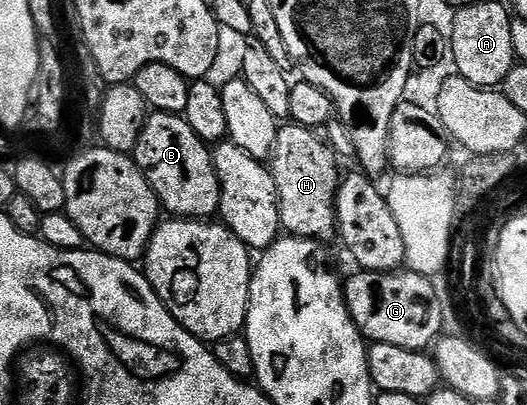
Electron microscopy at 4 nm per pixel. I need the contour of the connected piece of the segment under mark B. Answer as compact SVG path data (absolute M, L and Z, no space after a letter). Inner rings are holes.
M152 113L143 123L143 132L137 140L133 157L143 175L147 177L148 184L153 188L160 207L168 215L200 220L207 220L218 215L221 188L215 171L215 159L208 143L203 142L197 136L197 132L193 132L193 128L189 128L186 118L178 114Z

